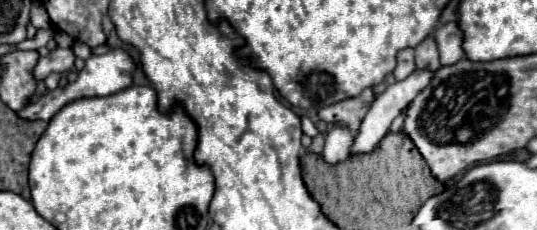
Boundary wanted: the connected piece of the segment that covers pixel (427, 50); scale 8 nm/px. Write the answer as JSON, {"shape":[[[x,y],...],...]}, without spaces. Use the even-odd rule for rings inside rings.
{"shape":[[[426,37],[426,41],[422,41],[416,47],[416,69],[426,69],[426,71],[436,71],[440,67],[438,61],[438,49],[436,49],[436,41],[432,37]]]}

